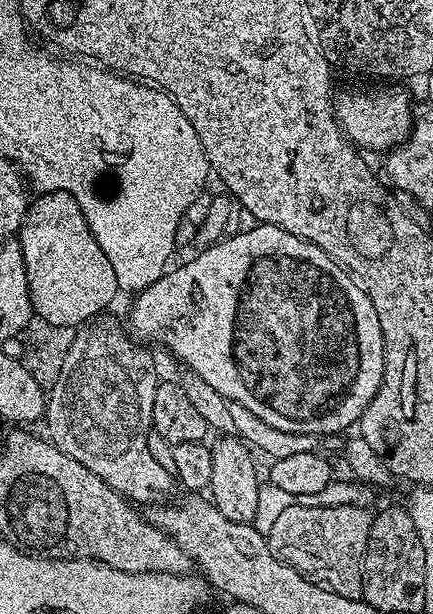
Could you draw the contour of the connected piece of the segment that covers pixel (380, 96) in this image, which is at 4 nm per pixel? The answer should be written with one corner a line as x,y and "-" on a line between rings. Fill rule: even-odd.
393,84
386,86
389,86
386,90
353,90
350,94
336,95
335,109
341,129
345,131
345,137
362,151
388,152
409,138
414,103
409,102
407,91
396,90

